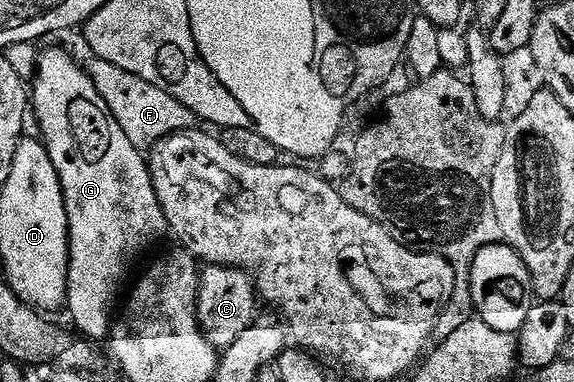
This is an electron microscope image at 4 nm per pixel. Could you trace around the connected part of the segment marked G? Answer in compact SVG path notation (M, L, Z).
M51 48L39 60L39 70L35 74L35 88L33 84L33 116L39 119L39 128L41 139L47 145L47 153L53 162L53 166L59 175L59 181L63 187L63 197L65 198L65 206L67 207L67 221L69 222L69 234L71 235L71 268L67 271L67 303L66 311L71 311L71 320L75 323L74 331L78 335L92 341L106 341L113 332L113 319L111 320L111 311L115 308L115 299L119 296L119 291L123 288L123 283L127 280L127 275L131 272L131 267L139 260L139 255L146 250L150 244L155 244L164 235L168 235L169 229L167 219L161 208L161 202L155 193L153 186L153 178L151 177L151 169L145 156L142 156L140 149L133 142L129 142L129 138L125 134L125 130L121 130L121 126L117 122L117 118L109 110L109 106L105 102L105 98L101 98L101 94L97 90L94 80L86 71L79 69L79 64L67 52L62 52L59 48Z

